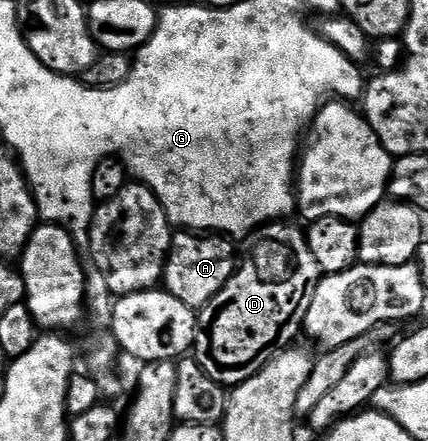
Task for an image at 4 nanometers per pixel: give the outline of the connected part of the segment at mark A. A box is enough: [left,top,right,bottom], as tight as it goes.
[162,231,237,311]

